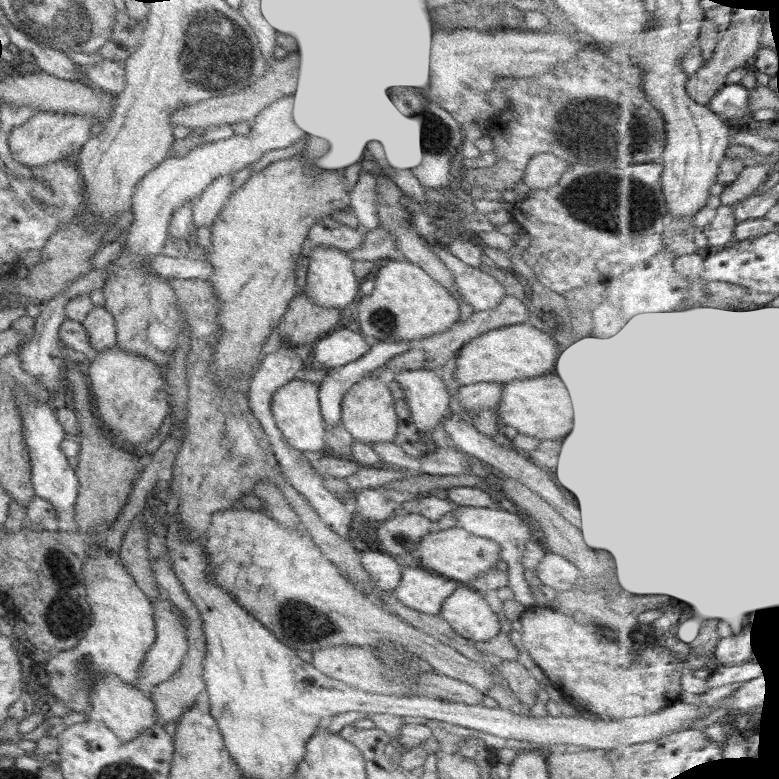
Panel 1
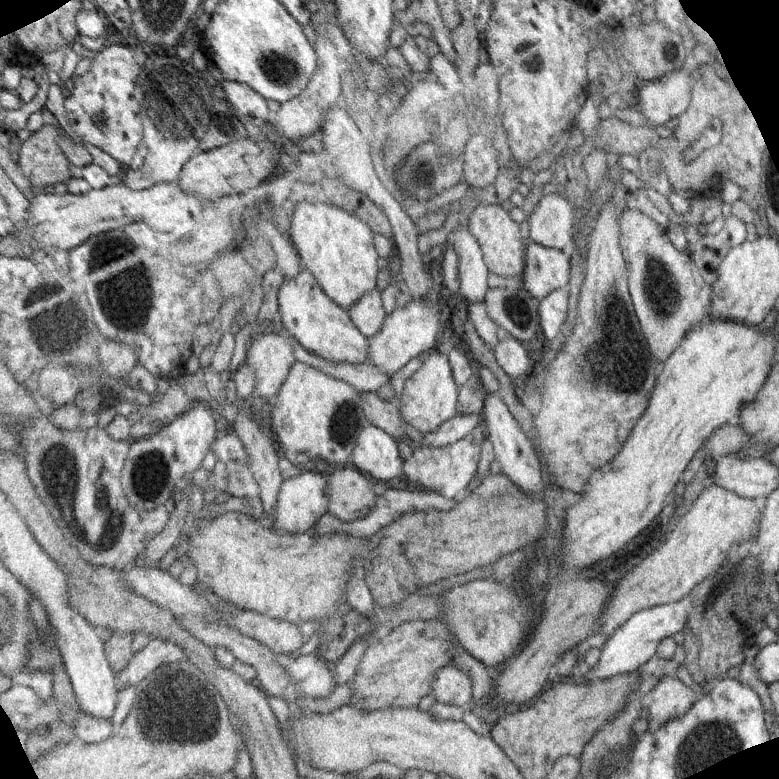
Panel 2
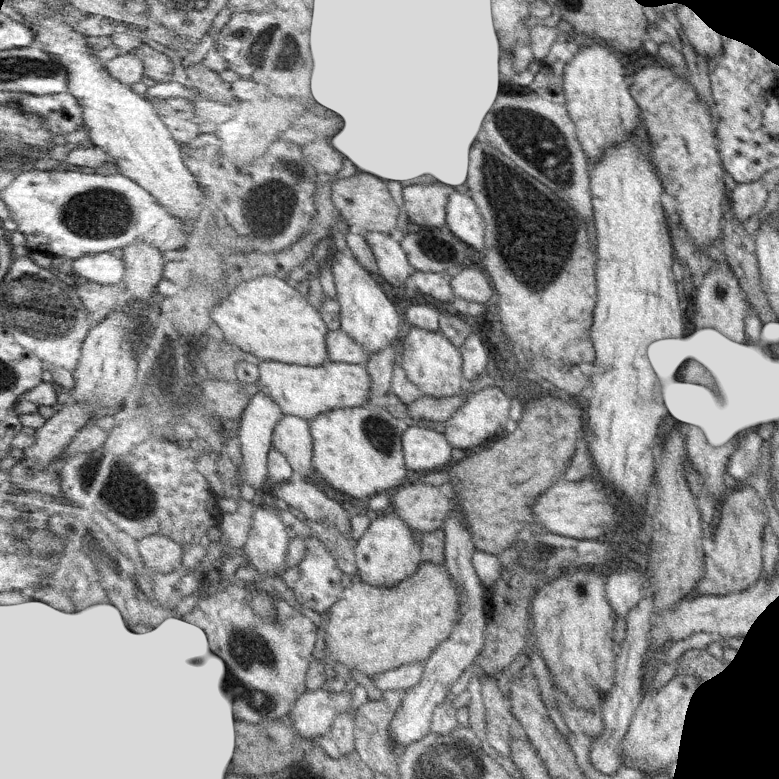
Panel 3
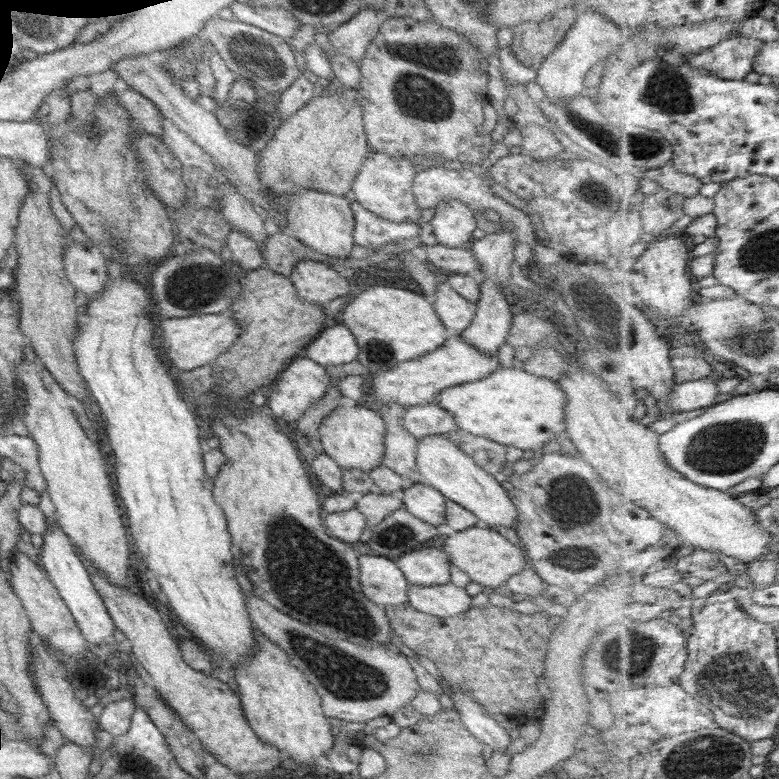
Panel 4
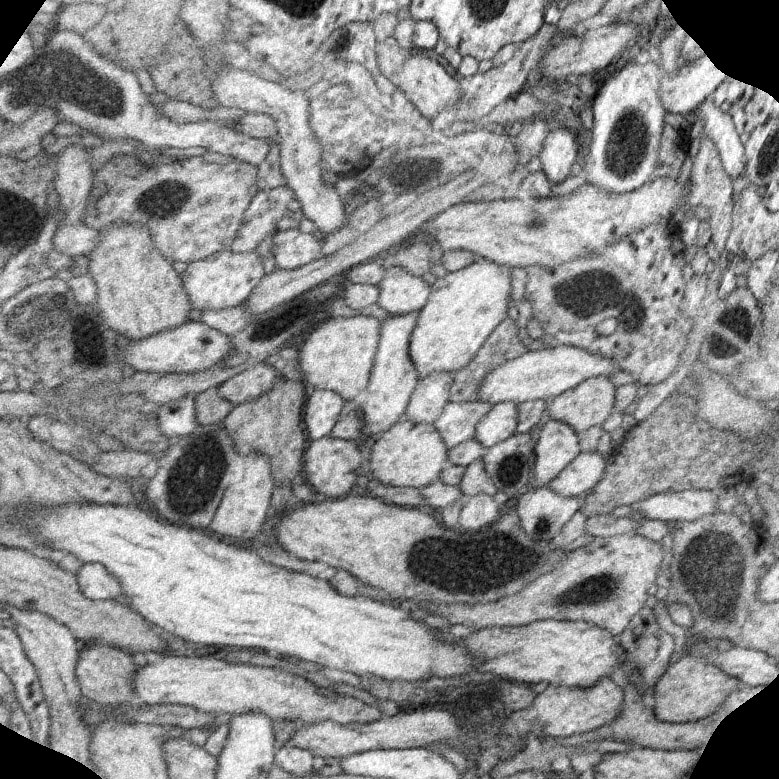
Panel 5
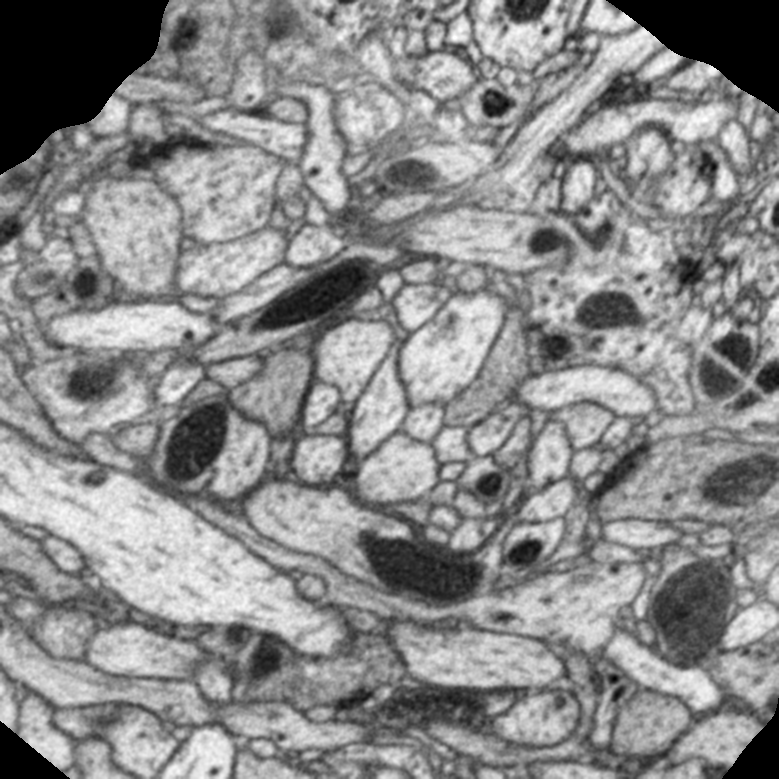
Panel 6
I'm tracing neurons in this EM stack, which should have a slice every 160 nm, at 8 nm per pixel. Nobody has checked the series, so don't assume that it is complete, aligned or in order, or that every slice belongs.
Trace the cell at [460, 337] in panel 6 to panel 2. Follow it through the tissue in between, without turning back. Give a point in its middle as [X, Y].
[338, 248]

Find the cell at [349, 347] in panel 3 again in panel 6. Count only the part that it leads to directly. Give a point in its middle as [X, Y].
[423, 423]

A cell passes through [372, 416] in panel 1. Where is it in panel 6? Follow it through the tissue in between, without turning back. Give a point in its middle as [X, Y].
[400, 471]

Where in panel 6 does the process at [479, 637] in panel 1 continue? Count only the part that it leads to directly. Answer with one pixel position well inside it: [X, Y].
[543, 505]

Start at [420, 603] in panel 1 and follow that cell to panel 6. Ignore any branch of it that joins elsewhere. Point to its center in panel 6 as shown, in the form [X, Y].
[549, 460]

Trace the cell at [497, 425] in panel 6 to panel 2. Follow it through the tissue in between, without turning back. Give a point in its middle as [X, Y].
[472, 268]

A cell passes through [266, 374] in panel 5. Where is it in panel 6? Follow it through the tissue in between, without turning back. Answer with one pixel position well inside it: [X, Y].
[230, 374]

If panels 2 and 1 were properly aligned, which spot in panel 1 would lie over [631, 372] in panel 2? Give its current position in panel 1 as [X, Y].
[294, 612]

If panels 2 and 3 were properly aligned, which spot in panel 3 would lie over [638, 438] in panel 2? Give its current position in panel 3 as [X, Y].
[610, 264]

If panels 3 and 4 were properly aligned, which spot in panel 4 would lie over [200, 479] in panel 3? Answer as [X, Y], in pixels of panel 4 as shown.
[532, 236]

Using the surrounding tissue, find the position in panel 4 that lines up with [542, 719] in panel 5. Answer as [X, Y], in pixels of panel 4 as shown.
[202, 700]

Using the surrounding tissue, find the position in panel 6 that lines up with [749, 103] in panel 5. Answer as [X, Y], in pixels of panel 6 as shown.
[776, 141]

